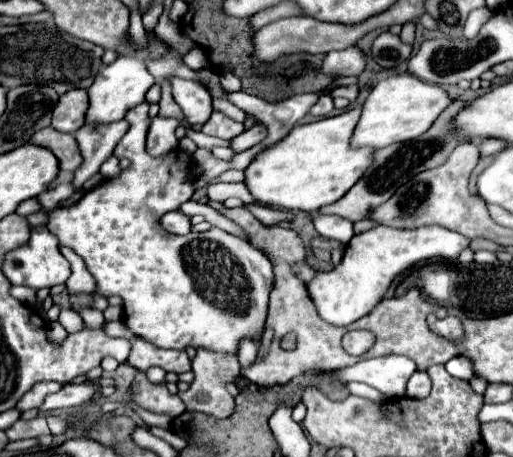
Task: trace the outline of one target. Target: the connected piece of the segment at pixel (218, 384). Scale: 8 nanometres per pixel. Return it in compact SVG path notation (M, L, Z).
M198 347L196 349L196 357L192 359L192 373L194 373L194 381L190 385L188 391L178 393L180 399L186 405L186 411L202 411L214 417L228 417L234 413L234 397L226 391L226 383L234 381L234 377L240 375L240 363L236 355L228 355L228 353L216 353L216 351L208 351Z

